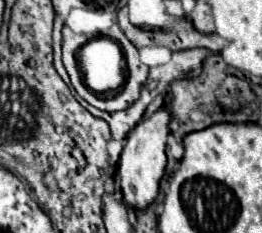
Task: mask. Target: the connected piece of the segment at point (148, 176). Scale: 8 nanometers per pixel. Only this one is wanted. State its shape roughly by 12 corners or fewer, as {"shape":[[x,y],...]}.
{"shape":[[169,109],[127,135],[117,171],[135,211],[159,193],[167,161]]}

